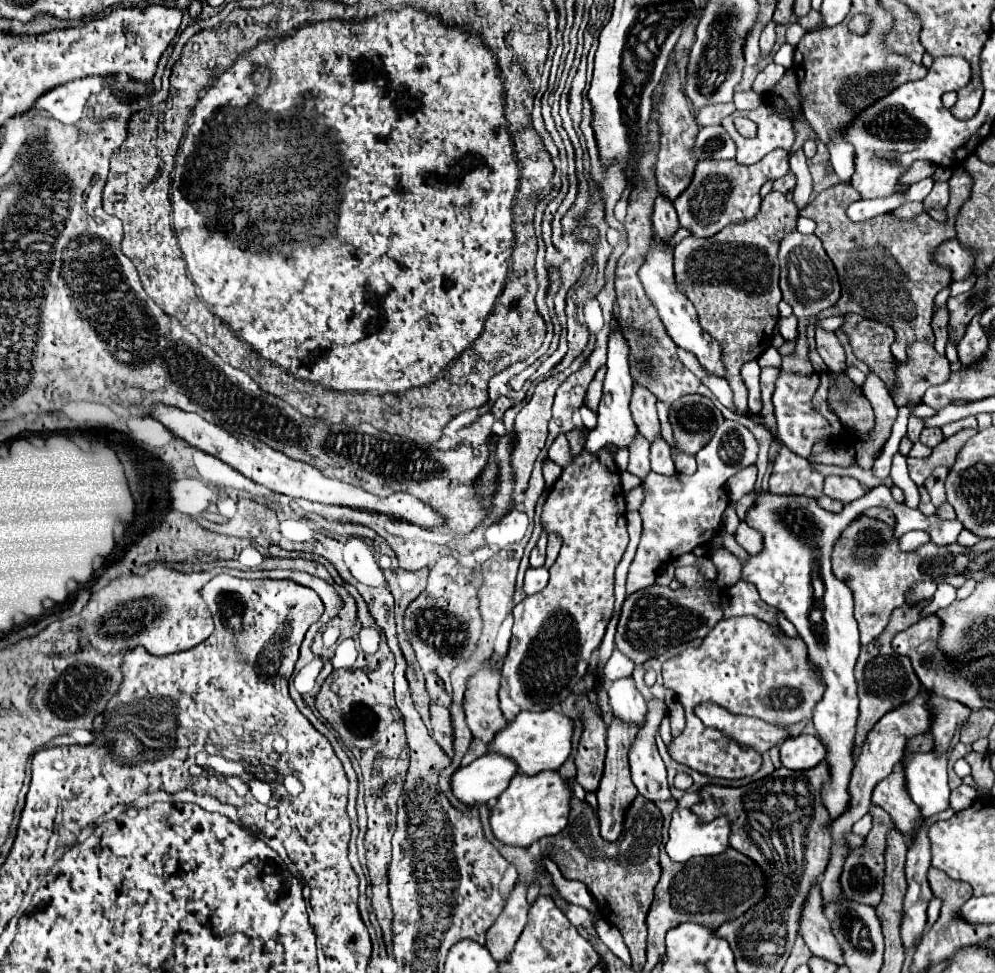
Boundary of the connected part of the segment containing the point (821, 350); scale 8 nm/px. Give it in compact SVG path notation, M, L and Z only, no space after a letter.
M819 329L815 339L817 339L817 353L823 357L825 365L831 371L839 371L839 373L845 371L845 353L843 353L843 347L837 341L835 333Z

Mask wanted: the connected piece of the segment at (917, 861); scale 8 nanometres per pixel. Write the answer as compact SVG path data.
M943 811L941 815L935 815L933 819L925 819L923 827L917 831L917 837L913 841L913 845L907 851L907 863L905 863L905 873L907 873L907 893L903 899L903 917L901 917L901 941L905 951L909 951L925 933L925 925L927 925L927 905L933 897L931 887L927 883L927 871L929 871L929 839L925 837L925 831L929 827L931 821L939 821L939 819L949 819L955 811Z

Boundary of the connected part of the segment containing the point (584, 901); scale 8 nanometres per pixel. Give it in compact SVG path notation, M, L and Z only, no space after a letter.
M547 863L545 867L547 867L547 871L549 871L551 877L553 877L553 883L555 883L555 887L557 887L557 893L559 893L567 903L581 905L581 907L585 907L585 909L591 911L591 913L597 911L597 903L595 903L593 895L589 893L589 889L585 887L585 883L565 879L555 863Z

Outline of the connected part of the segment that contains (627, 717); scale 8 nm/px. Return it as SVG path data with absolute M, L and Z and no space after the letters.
M617 679L607 689L609 695L609 709L615 719L623 721L625 725L635 725L637 729L643 729L645 725L645 713L647 705L639 691L635 689L633 679Z

